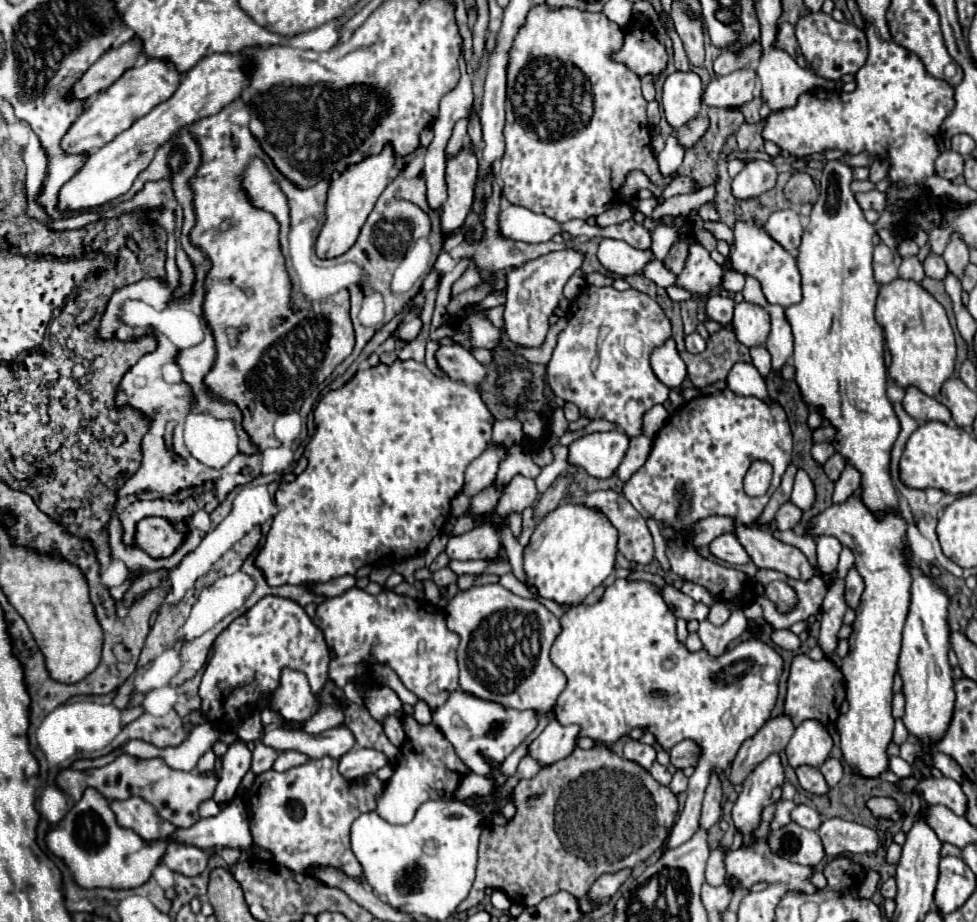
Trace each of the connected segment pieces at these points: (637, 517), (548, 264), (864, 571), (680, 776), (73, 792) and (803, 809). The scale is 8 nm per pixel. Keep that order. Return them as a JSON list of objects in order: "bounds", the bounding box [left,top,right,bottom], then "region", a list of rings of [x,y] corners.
[{"bounds":[583,490,653,564],"region":[[[601,490],[591,492],[583,498],[587,508],[593,508],[607,516],[607,520],[617,528],[619,532],[619,552],[639,564],[647,564],[653,558],[653,538],[647,530],[645,518],[631,506],[629,500],[625,500],[623,494],[617,494],[613,490]]]},{"bounds":[505,250,583,348],"region":[[[559,250],[537,260],[531,260],[507,274],[507,302],[505,302],[505,332],[511,342],[523,348],[539,348],[549,332],[549,316],[563,296],[565,282],[579,272],[583,256],[575,250]]]},{"bounds":[809,496,911,778],"region":[[[851,496],[845,504],[833,504],[809,522],[809,536],[835,536],[843,546],[849,546],[857,558],[857,570],[865,580],[865,590],[857,606],[857,618],[849,636],[849,654],[843,660],[843,676],[847,688],[849,712],[839,716],[835,728],[841,736],[841,752],[855,774],[863,778],[879,778],[889,770],[887,746],[893,740],[893,676],[901,652],[901,632],[909,610],[911,574],[903,562],[907,540],[907,522],[901,514],[877,520],[859,498]]]},{"bounds":[669,770,687,796],"region":[[[677,770],[677,772],[673,774],[673,782],[669,784],[669,788],[671,788],[671,792],[673,792],[675,796],[679,796],[681,792],[687,790],[687,778],[685,778],[685,774],[683,774],[681,770]]]},{"bounds":[57,754,219,828],"region":[[[129,754],[117,756],[113,762],[101,766],[101,768],[89,768],[89,770],[61,770],[57,776],[57,786],[67,792],[75,802],[81,800],[85,788],[99,790],[107,800],[127,800],[131,796],[139,796],[153,804],[157,814],[163,820],[169,820],[177,828],[189,828],[195,822],[199,822],[199,804],[209,800],[213,796],[213,790],[217,786],[219,776],[207,776],[207,774],[193,774],[193,772],[179,772],[171,770],[163,758],[137,758]]]},{"bounds":[791,804,821,830],"region":[[[807,804],[795,806],[795,810],[791,812],[791,820],[797,822],[799,826],[807,828],[807,830],[817,830],[821,826],[821,816],[817,814],[815,808],[811,808]]]}]

